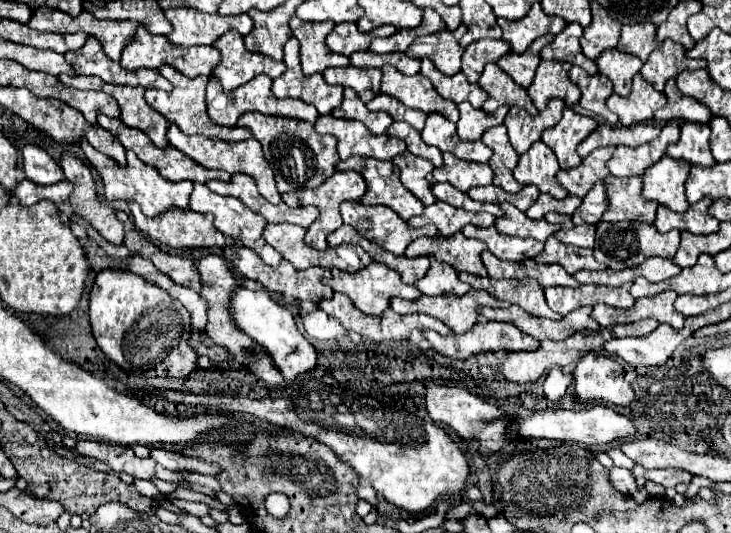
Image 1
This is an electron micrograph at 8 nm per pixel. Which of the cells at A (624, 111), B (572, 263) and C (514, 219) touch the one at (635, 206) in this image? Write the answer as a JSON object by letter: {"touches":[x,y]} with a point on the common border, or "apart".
{"A":"apart","B":"apart","C":"apart"}

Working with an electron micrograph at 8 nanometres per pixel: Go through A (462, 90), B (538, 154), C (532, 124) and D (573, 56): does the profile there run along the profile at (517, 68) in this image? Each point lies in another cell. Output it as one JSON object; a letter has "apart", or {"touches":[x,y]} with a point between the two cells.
{"A":"apart","B":"apart","C":"apart","D":{"touches":[545,46]}}

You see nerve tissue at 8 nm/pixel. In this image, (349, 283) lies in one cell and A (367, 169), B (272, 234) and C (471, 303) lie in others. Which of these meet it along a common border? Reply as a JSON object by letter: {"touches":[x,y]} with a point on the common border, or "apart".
{"A":"apart","B":{"touches":[344,269]},"C":{"touches":[403,299]}}

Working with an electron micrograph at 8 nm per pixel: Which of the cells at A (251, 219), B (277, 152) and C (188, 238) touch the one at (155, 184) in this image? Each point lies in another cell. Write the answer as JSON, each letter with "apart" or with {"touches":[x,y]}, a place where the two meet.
{"A":{"touches":[190,195]},"B":"apart","C":{"touches":[160,213]}}

